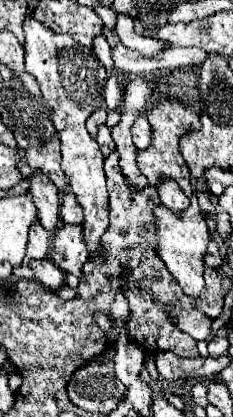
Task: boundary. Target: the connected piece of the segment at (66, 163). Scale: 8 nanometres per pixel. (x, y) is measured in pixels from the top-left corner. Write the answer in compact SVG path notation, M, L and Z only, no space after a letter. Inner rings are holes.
M33 17L25 19L25 67L27 73L35 77L43 99L51 107L51 121L61 139L61 167L69 177L69 189L77 197L83 207L83 237L89 249L89 255L101 255L101 235L109 227L109 193L105 185L103 163L105 157L97 145L97 141L87 133L85 121L87 117L103 105L105 91L105 67L99 63L93 49L77 45L73 37L57 35L49 27L37 23Z

